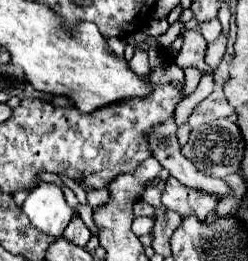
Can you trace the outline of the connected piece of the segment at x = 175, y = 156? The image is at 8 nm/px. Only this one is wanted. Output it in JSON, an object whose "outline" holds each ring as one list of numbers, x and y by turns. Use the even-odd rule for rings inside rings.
{"outline":[[171,116,171,120,167,120,167,122,155,124,153,130,149,130,147,144,149,144,151,156,157,158,159,164,163,168,167,168,169,174,173,178,177,178,181,184,187,184,191,188,205,190,209,194,217,194,219,198,225,198,225,194,229,190,227,184,223,180,217,180,217,178,211,178,211,176,203,176,181,154,181,146,177,142,177,122,175,122,175,116]]}

